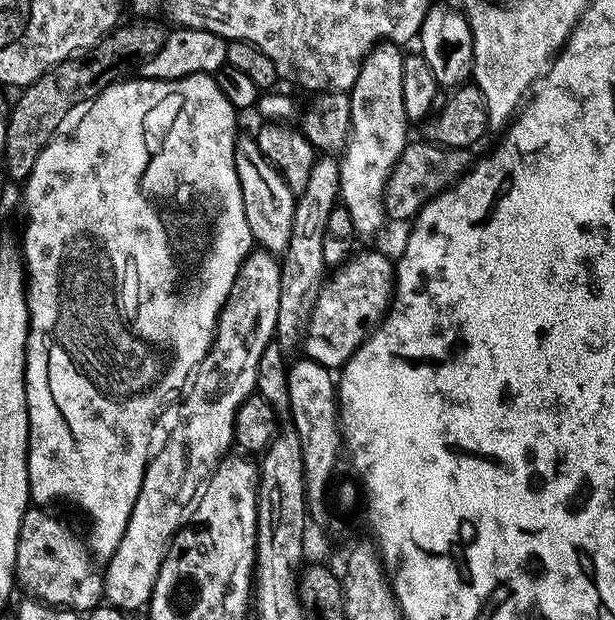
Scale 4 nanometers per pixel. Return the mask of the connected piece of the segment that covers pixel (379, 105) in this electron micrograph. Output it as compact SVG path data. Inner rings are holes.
M377 43L364 58L350 96L352 100L351 134L342 151L340 199L354 221L356 235L376 235L386 224L384 184L410 142L410 124L402 109L402 65L405 52L397 44Z

